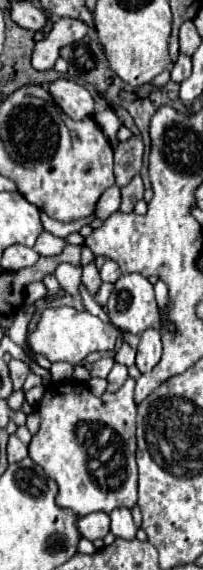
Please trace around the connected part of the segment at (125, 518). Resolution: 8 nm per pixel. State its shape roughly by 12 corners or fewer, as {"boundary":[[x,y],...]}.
{"boundary":[[129,508],[111,512],[111,532],[117,538],[133,540],[137,528]]}

